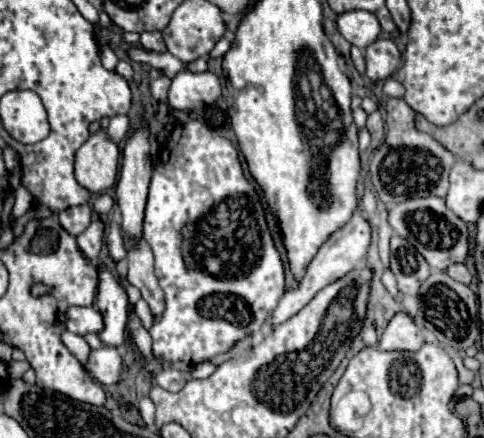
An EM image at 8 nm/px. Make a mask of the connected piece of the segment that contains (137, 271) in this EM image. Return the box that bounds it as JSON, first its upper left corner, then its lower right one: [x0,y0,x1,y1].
[128,240,166,320]

